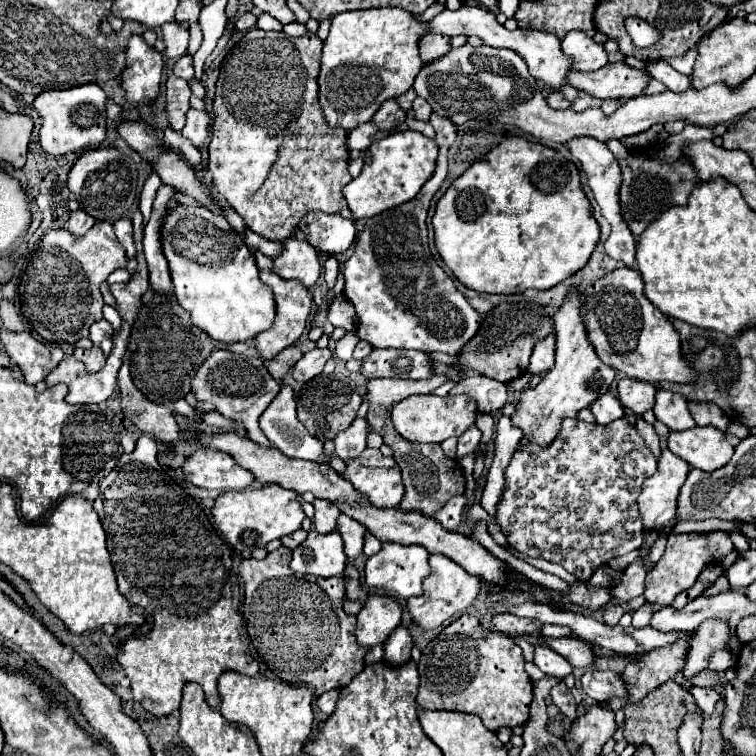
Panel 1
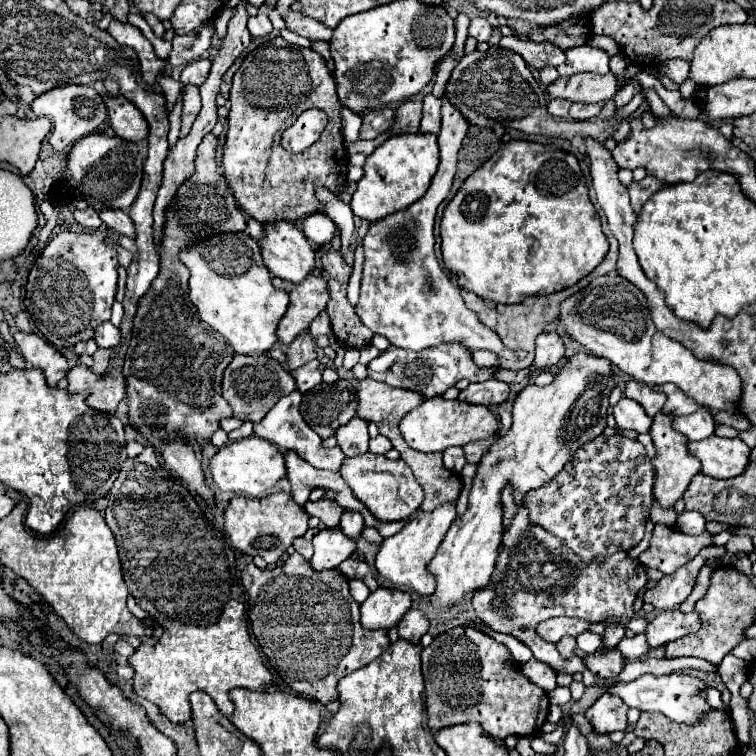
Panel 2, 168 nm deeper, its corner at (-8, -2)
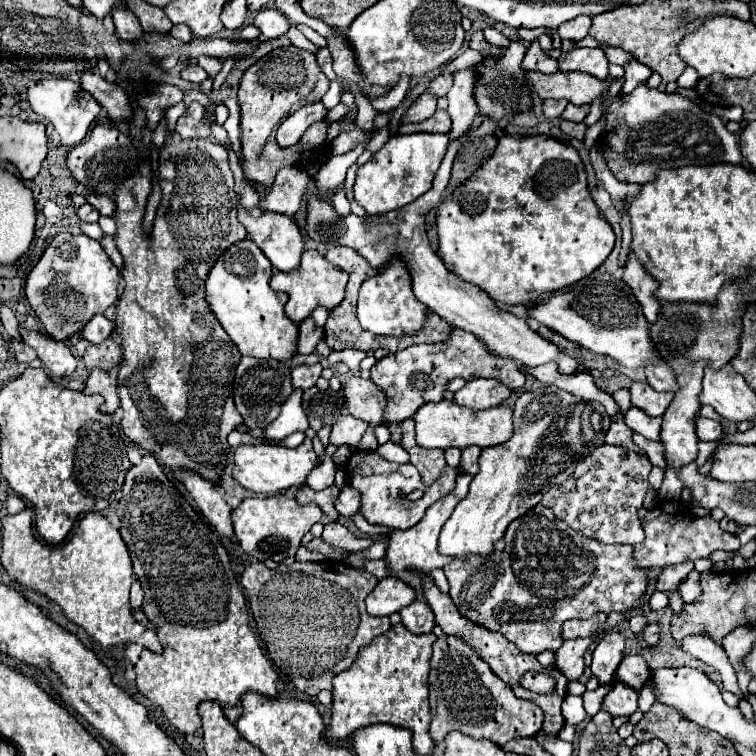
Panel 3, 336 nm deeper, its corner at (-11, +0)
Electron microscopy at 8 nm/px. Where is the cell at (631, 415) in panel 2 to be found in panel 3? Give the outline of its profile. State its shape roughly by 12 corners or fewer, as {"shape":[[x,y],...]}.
{"shape":[[632,406],[624,422],[634,432],[660,440],[662,418]]}

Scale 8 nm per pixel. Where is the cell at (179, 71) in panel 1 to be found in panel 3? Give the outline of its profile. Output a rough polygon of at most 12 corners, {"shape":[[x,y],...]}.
{"shape":[[190,64],[182,70],[182,78],[200,84],[208,78],[204,68]]}

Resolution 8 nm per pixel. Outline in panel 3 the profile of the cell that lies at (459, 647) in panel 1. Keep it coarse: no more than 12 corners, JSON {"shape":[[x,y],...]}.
{"shape":[[458,636],[434,642],[430,736],[504,746],[536,736],[542,708],[516,698]]}

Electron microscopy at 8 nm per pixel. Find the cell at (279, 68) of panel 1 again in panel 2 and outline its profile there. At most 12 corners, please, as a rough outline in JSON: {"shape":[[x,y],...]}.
{"shape":[[263,42],[235,72],[221,164],[245,216],[265,204],[273,136],[329,116],[347,164],[333,76],[315,50]]}

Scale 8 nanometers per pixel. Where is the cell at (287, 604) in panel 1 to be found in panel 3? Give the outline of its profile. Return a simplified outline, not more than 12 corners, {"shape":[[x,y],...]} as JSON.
{"shape":[[336,560],[240,582],[268,656],[316,696],[390,628]]}

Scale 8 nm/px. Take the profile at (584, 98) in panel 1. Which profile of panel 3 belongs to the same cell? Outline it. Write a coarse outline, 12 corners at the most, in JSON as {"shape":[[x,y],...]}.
{"shape":[[568,104],[562,118],[582,122],[588,116],[590,104]]}

